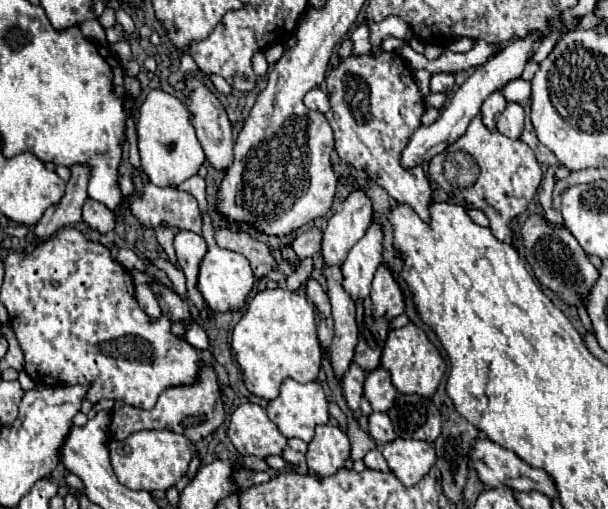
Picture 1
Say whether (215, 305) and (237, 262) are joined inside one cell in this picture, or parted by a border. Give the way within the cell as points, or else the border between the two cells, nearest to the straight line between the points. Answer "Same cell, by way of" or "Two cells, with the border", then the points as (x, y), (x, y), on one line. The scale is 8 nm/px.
Same cell, by way of (215, 289)

